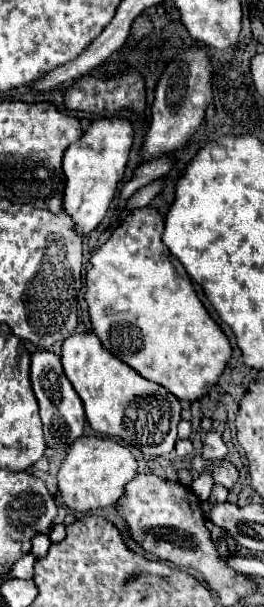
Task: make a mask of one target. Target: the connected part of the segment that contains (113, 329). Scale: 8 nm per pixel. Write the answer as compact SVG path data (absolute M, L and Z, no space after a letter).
M141 207L131 209L123 223L111 233L107 243L99 247L87 265L87 293L89 319L93 333L101 339L103 347L133 367L141 377L163 385L181 401L197 401L221 377L227 361L231 359L231 345L221 327L211 319L209 311L197 297L193 281L183 265L169 253L161 241L165 215L157 209Z

